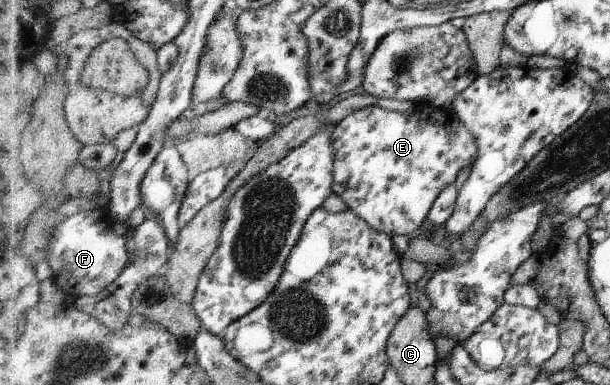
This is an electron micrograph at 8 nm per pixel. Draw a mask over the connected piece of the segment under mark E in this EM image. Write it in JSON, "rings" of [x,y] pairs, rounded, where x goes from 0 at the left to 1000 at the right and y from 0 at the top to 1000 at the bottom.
{"rings":[[[611,270],[572,296],[548,327],[546,390],[549,504],[610,595],[638,613],[669,616],[698,582],[707,532],[726,494],[744,478],[752,442],[779,426],[784,364],[754,319],[739,278],[730,286],[697,270],[693,291],[662,294]]]}

